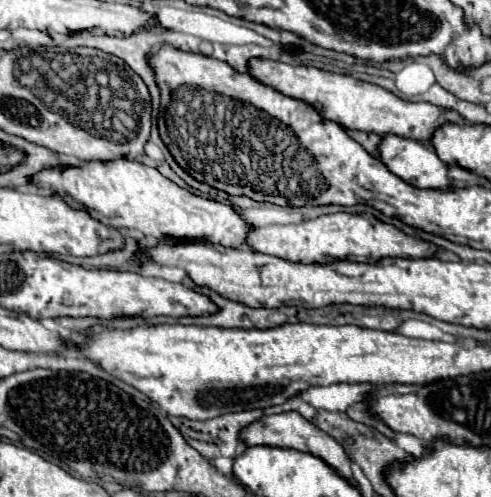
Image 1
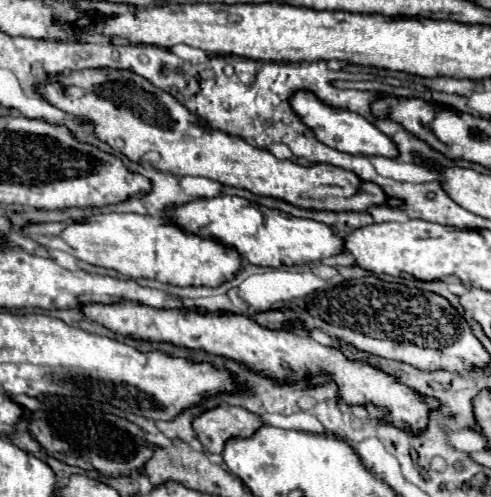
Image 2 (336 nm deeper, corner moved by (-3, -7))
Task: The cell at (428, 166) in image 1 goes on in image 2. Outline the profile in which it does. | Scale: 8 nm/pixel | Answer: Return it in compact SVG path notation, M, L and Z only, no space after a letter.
M298 89L292 93L290 97L290 107L292 111L300 117L300 121L312 129L312 133L316 135L316 139L320 139L324 145L344 151L344 153L352 153L352 155L382 155L382 157L396 157L396 145L392 143L390 137L386 137L382 131L376 129L374 123L366 121L362 115L354 113L354 111L344 111L344 109L336 109L326 105L324 101L320 101L312 91L308 89Z

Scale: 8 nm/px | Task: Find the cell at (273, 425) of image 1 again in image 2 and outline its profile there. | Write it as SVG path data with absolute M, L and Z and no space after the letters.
M220 405L204 411L192 421L192 429L198 441L210 453L222 453L224 443L230 437L250 437L260 427L260 421L254 413L244 407Z

